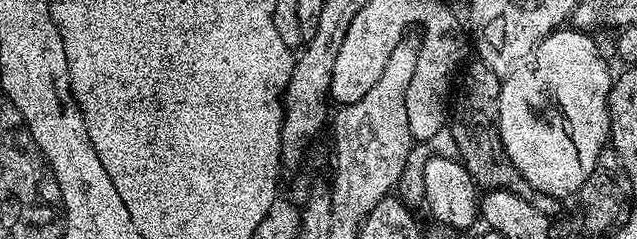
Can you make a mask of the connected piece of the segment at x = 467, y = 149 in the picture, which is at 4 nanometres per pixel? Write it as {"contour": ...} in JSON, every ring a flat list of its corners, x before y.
{"contour":[[478,60,472,62,462,71,458,79,457,93,453,98,453,109,449,114,449,127,459,149,459,161,475,181,476,187,484,191,511,190,514,194,520,194,529,204,533,204,537,212,541,212,549,219,554,219,555,214,562,212,564,203,545,192,534,190,523,179,521,172,517,172,513,160,509,160,505,152,505,144,501,140,501,128,499,127,500,75,495,74,493,68,489,68,483,62]]}

